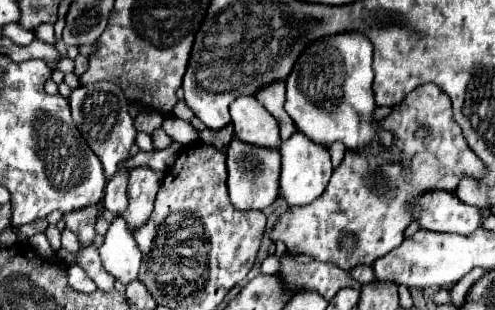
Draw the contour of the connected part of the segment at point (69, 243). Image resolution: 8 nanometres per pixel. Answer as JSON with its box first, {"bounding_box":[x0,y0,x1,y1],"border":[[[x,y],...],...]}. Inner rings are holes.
{"bounding_box":[62,228,82,252],"border":[[[68,228],[62,230],[62,248],[70,250],[70,252],[78,252],[78,248],[82,248],[78,242],[78,236],[74,232],[70,232]]]}

